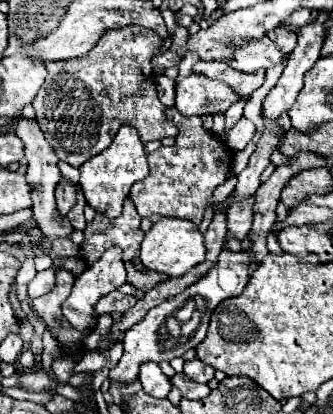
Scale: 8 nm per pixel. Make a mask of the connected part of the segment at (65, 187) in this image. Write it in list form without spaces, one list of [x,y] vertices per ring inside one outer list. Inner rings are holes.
[[[63,179],[55,189],[55,199],[57,199],[59,217],[65,217],[69,209],[75,205],[75,185],[69,179]]]

